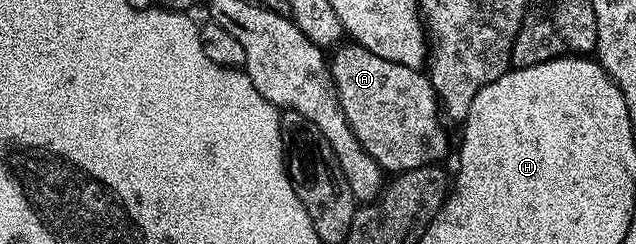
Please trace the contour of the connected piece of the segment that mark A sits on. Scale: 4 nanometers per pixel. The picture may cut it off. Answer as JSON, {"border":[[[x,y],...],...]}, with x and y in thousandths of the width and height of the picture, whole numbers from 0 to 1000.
{"border":[[[536,176],[520,205],[519,295],[522,303],[522,352],[528,365],[528,402],[535,426],[535,451],[538,451],[544,471],[544,488],[550,504],[550,520],[557,537],[557,553],[563,570],[566,598],[572,607],[574,627],[583,635],[583,643],[597,672],[599,697],[621,717],[645,701],[651,684],[684,676],[697,664],[697,643],[704,627],[704,561],[698,549],[697,520],[692,516],[692,496],[695,500],[695,434],[686,406],[686,377],[679,352],[679,332],[673,320],[671,295],[657,283],[646,283],[645,275],[632,275],[632,258],[613,258],[607,242],[601,242],[594,225],[588,225],[575,193],[569,193],[558,176]]]}

